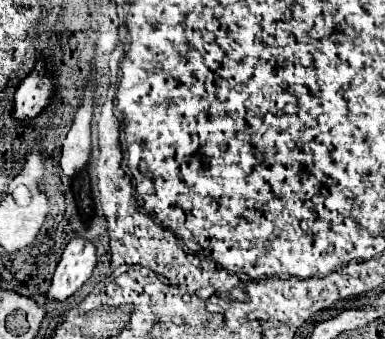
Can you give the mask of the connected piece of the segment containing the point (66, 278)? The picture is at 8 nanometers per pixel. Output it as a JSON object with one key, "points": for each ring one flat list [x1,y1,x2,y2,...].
{"points":[[73,237,61,255,61,261,57,263,47,297,55,301,67,299,91,277,95,265,95,245,85,237]]}

